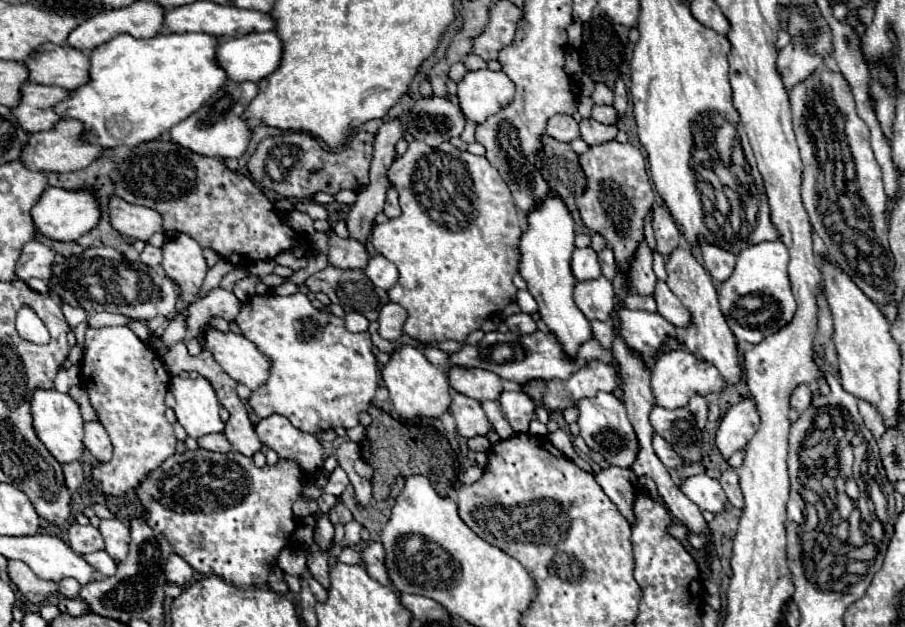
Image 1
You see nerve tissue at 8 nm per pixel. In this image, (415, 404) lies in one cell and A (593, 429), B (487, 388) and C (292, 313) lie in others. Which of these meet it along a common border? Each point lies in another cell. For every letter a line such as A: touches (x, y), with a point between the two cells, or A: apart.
A: apart
B: touches (446, 377)
C: touches (379, 374)

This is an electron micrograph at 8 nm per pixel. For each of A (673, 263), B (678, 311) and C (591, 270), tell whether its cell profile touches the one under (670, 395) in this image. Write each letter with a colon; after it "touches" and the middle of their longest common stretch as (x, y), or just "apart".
A: touches (709, 363)
B: apart
C: apart

